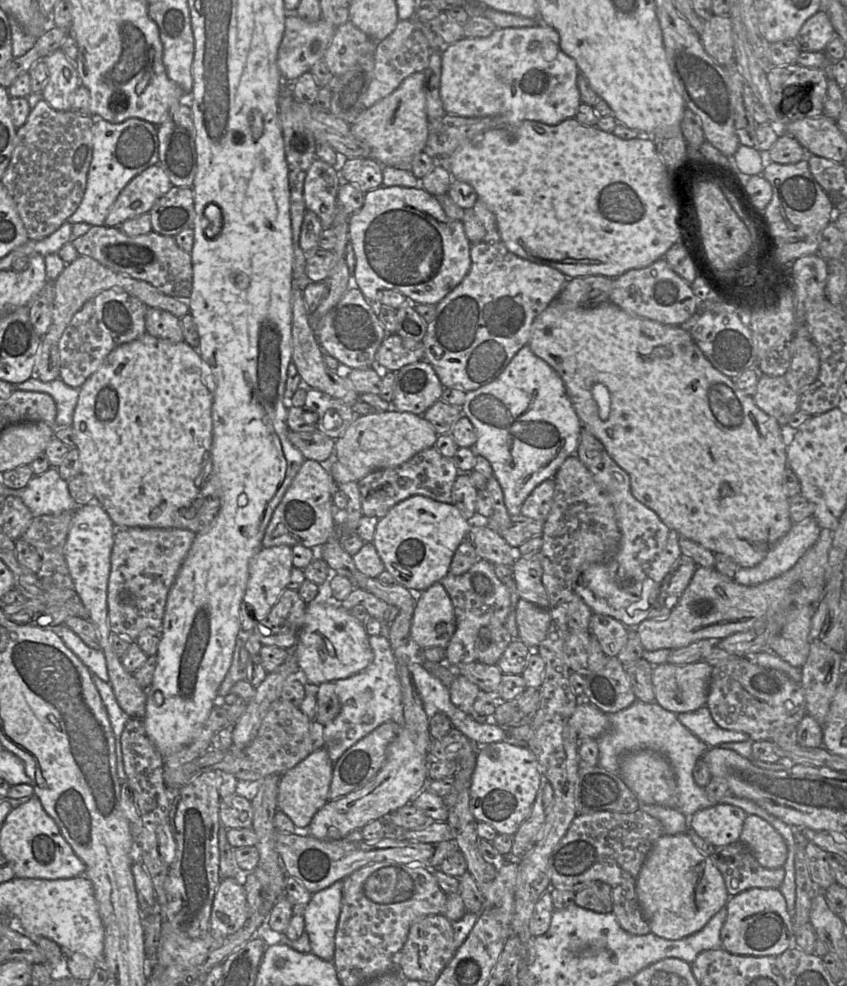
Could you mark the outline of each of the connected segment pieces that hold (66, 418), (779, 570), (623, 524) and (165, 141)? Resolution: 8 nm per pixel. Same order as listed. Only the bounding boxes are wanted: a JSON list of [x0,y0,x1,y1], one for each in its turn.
[[15,377,80,431],[733,517,821,586],[574,430,681,628],[157,101,197,188]]

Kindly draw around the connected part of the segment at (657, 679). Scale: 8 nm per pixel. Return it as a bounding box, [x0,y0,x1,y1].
[653,661,712,714]

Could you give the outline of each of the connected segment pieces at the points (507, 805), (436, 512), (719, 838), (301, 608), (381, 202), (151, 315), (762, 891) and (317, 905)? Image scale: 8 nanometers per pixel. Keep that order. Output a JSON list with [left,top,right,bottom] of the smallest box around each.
[[469,742,541,835],[372,495,469,593],[688,804,747,846],[253,588,307,649],[349,186,470,305],[145,308,184,343],[720,888,794,956],[298,880,343,961]]

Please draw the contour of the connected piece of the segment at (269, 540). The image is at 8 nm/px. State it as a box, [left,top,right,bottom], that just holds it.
[262,459,342,550]

